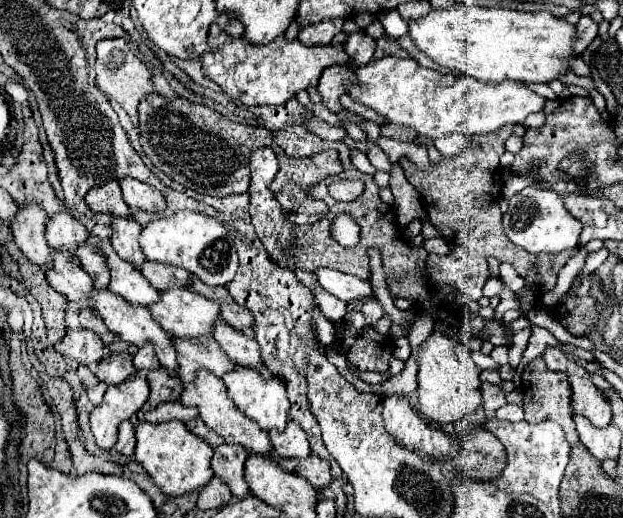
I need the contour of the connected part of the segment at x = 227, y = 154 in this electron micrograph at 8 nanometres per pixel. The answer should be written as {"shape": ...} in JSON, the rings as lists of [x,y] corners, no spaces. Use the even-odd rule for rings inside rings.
{"shape":[[[156,92],[144,96],[138,104],[138,122],[140,144],[146,158],[166,176],[198,194],[222,198],[246,192],[250,184],[250,152],[260,146],[270,146],[280,152],[280,148],[272,142],[270,130],[232,122],[204,104],[196,104],[180,96],[174,100]]]}

